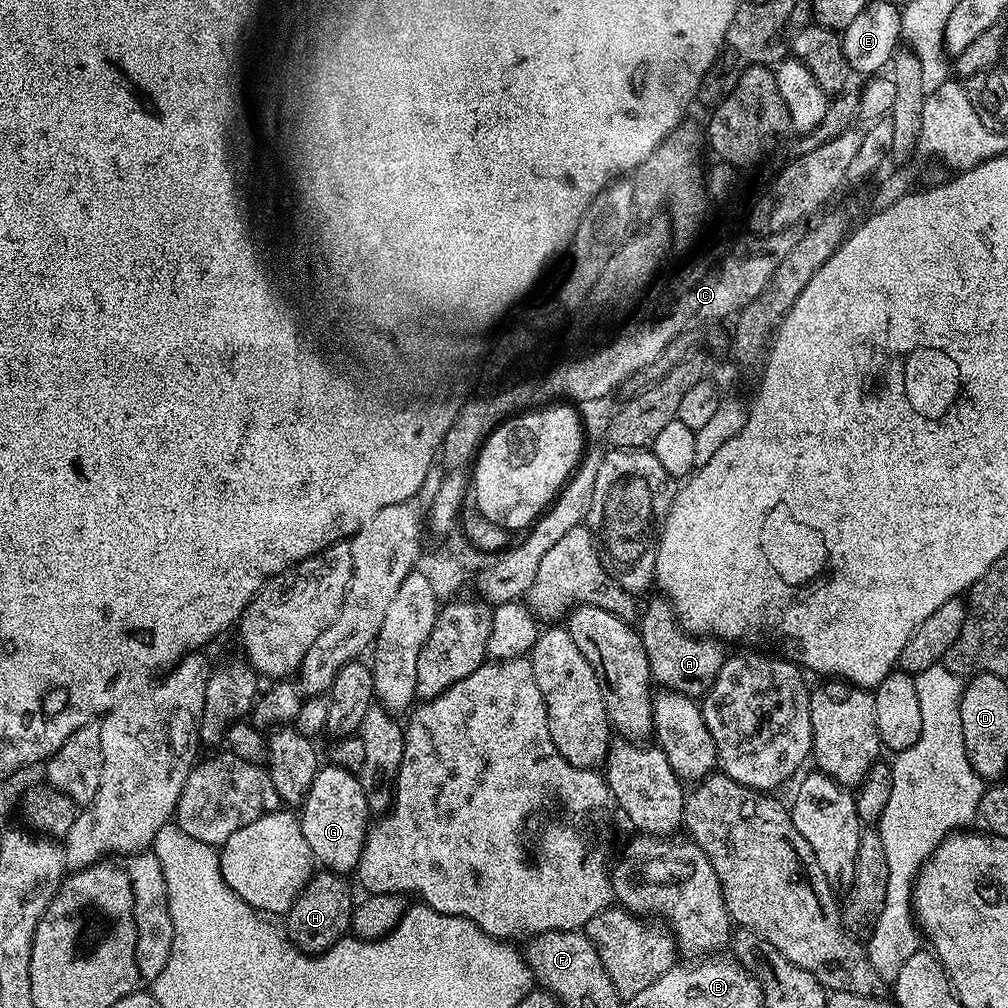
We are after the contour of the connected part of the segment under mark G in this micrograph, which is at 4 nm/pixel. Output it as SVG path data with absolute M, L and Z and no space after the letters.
M335 766L321 767L310 786L310 794L306 794L299 809L298 819L302 834L306 834L306 842L310 842L312 859L321 869L341 874L355 873L370 827L366 794L362 794L360 777L355 771Z

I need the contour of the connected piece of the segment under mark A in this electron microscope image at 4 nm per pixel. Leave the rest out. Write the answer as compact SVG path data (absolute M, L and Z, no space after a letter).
M667 599L652 600L643 605L638 620L638 631L642 646L646 646L646 658L650 662L652 679L661 689L677 692L683 696L702 698L710 690L718 670L722 670L726 659L725 645L715 638L694 636L682 627Z

